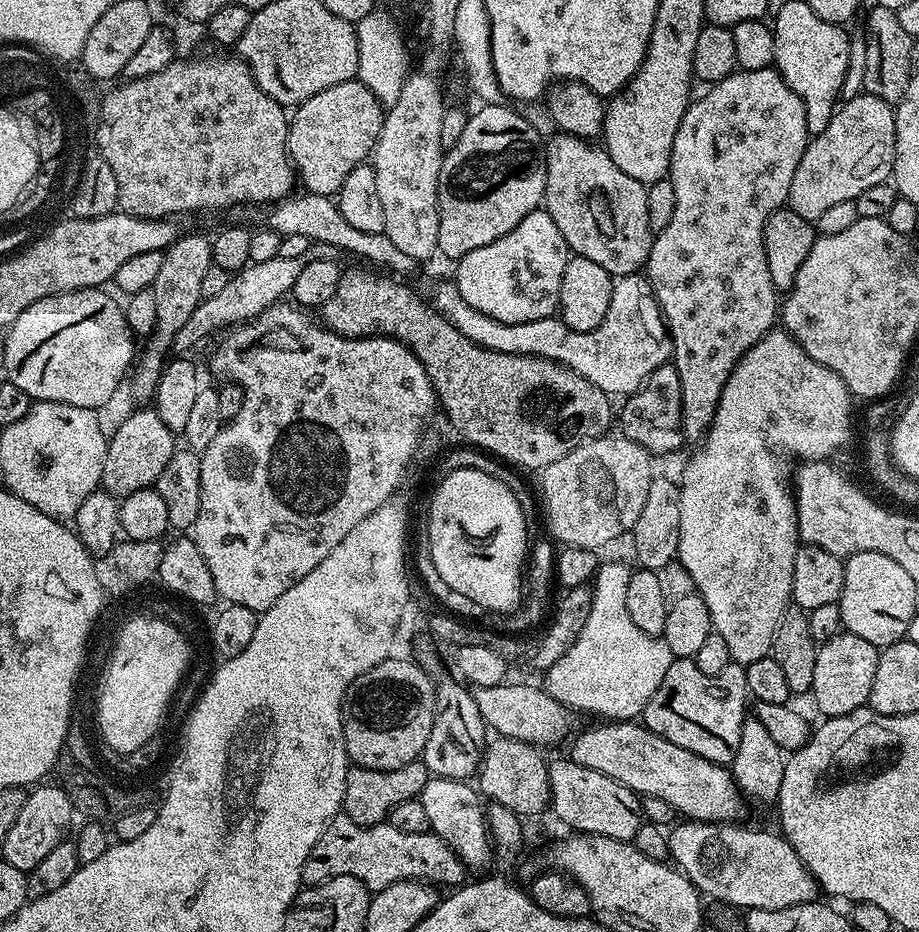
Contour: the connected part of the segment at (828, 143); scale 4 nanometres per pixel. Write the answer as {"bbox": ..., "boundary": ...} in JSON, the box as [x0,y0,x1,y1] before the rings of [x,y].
{"bbox":[787,94,896,221],"boundary":[[[861,94],[843,101],[830,118],[830,126],[822,130],[822,134],[809,139],[806,150],[802,154],[802,162],[798,162],[798,170],[794,170],[794,182],[790,182],[790,194],[787,207],[794,214],[810,221],[822,218],[827,209],[837,202],[856,201],[858,194],[869,186],[878,186],[878,182],[888,180],[892,174],[894,150],[896,149],[896,110],[882,98]]]}

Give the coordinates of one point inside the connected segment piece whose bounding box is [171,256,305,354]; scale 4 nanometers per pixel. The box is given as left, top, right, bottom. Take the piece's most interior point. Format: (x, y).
(248, 293)

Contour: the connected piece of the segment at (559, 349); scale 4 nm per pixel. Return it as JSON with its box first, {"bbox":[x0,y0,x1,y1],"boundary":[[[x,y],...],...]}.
{"bbox":[430,274,672,397],"boundary":[[[644,274],[622,276],[613,283],[610,310],[606,310],[606,318],[602,318],[600,325],[589,332],[569,332],[563,320],[556,316],[538,318],[534,322],[503,324],[474,310],[474,306],[462,298],[452,282],[438,285],[430,295],[430,303],[458,331],[466,334],[470,342],[502,354],[557,360],[613,397],[631,396],[644,385],[650,374],[654,374],[654,370],[658,370],[658,366],[672,360],[672,336],[664,322],[660,303],[656,301],[654,290],[648,285],[648,277]]]}

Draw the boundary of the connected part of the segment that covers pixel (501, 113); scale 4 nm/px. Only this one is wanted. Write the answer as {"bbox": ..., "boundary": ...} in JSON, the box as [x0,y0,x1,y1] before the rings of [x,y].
{"bbox":[438,102,548,262],"boundary":[[[488,102],[485,105],[485,108],[478,109],[476,113],[473,111],[469,115],[466,130],[462,130],[462,138],[458,138],[456,145],[445,151],[444,161],[440,164],[440,173],[438,174],[438,206],[440,207],[438,210],[438,252],[441,257],[449,256],[452,262],[459,261],[461,256],[470,254],[470,250],[478,250],[478,246],[490,246],[490,242],[502,238],[502,234],[510,234],[510,230],[514,230],[514,226],[518,226],[518,222],[522,222],[522,218],[526,218],[526,214],[537,211],[544,202],[544,191],[548,181],[546,154],[544,153],[545,141],[536,133],[534,126],[523,114],[507,108],[504,102]]]}

